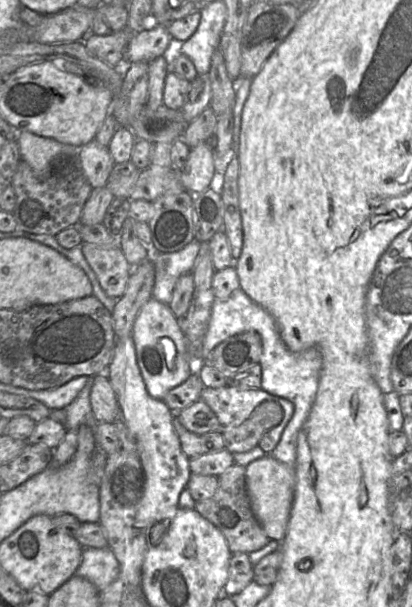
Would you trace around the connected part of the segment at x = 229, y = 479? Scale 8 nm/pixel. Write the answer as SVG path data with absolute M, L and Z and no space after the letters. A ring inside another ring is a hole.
M232 464L222 474L217 476L218 487L215 494L205 500L197 501L195 509L225 536L232 553L247 554L264 547L271 539L257 520L251 508L245 480L246 467Z

